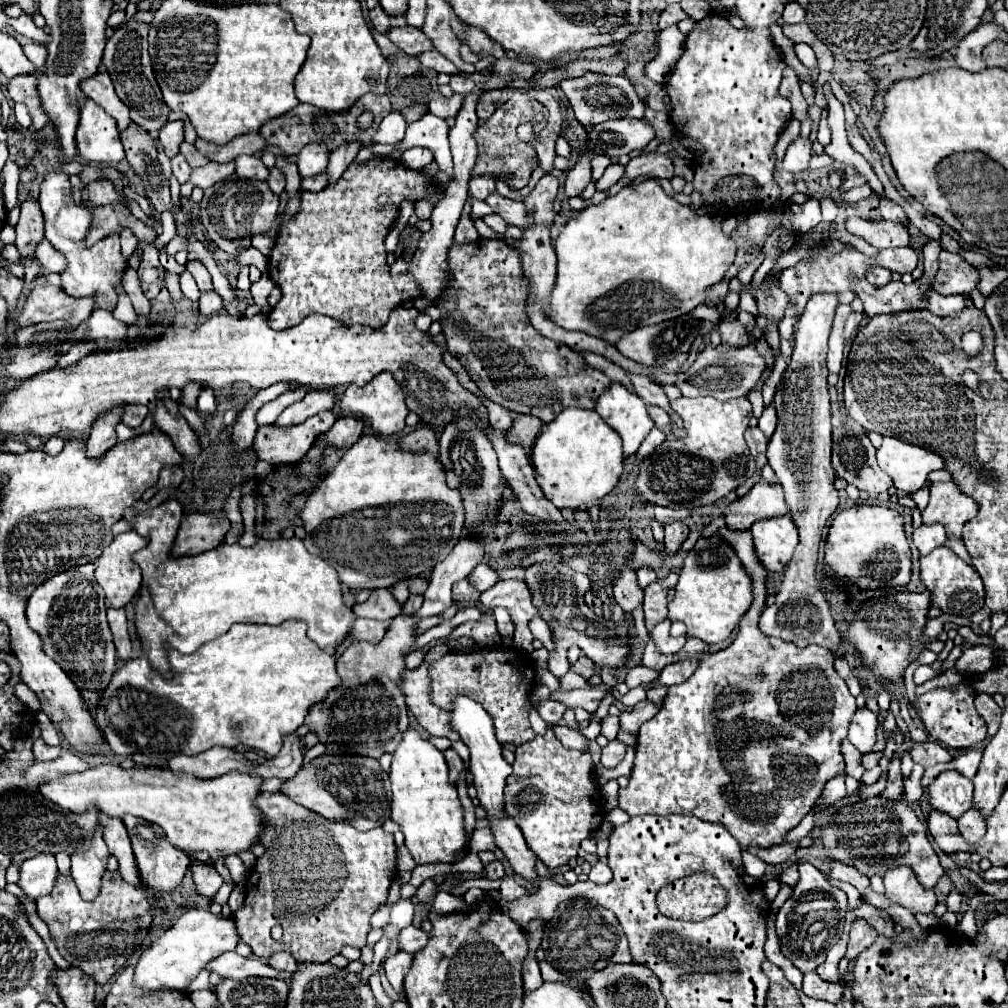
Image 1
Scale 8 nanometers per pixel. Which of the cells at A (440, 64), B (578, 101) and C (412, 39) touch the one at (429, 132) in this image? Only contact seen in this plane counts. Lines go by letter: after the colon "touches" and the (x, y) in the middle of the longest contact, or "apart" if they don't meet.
A: apart
B: apart
C: apart

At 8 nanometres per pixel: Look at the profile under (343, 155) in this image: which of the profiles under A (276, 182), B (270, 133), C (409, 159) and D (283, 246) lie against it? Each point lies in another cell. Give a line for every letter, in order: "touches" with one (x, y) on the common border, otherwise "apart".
A: apart
B: touches (345, 144)
C: apart
D: touches (341, 176)

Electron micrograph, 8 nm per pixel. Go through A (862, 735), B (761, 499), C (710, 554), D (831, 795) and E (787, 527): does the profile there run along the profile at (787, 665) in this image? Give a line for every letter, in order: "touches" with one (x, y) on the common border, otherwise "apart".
A: touches (850, 722)
B: touches (736, 529)
C: touches (745, 569)
D: touches (824, 787)
E: touches (757, 554)

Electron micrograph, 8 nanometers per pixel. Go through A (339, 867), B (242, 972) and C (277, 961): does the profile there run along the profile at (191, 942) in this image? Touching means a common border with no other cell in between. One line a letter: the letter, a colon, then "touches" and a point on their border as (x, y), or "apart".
A: touches (235, 926)
B: touches (218, 956)
C: apart

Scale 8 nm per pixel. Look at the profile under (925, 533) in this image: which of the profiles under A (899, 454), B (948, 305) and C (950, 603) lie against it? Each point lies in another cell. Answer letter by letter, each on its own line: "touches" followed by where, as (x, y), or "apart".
A: apart
B: apart
C: touches (932, 549)

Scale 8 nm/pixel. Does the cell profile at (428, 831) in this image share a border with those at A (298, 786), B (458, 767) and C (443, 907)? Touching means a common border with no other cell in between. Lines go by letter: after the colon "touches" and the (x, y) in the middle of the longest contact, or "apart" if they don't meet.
A: touches (391, 794)
B: touches (447, 769)
C: apart

